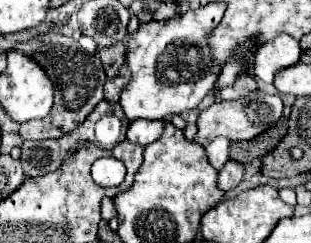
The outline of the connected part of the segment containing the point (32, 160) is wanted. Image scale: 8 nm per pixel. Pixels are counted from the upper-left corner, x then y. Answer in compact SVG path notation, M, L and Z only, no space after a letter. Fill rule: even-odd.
M102 100L96 110L92 110L92 114L84 120L84 124L80 124L72 134L66 134L58 140L42 140L42 142L34 142L34 140L26 140L22 144L22 166L26 176L30 178L38 178L44 176L48 172L54 172L62 160L76 150L78 142L94 142L96 144L96 134L94 134L94 124L108 114L116 114L124 120L124 128L128 128L130 120L124 118L124 112L120 110L118 102L110 102L110 100Z

